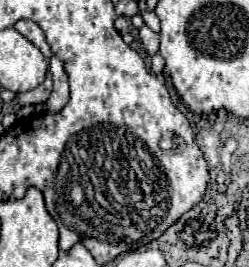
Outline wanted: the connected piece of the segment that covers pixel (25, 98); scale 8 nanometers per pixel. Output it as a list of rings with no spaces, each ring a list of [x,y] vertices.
[[[48,72],[48,74],[46,74],[46,80],[44,80],[38,88],[34,88],[32,92],[18,94],[18,102],[20,102],[22,106],[24,106],[24,104],[44,104],[44,102],[48,100],[50,92],[52,92],[52,74]]]

